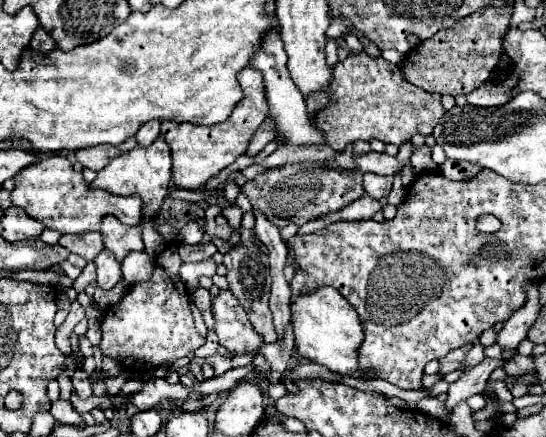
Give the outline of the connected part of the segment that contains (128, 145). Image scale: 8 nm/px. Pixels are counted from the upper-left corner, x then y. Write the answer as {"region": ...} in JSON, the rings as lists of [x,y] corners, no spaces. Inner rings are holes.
{"region":[[[130,137],[130,139],[124,141],[124,145],[120,145],[120,147],[98,145],[96,149],[80,149],[80,151],[76,151],[76,159],[78,159],[84,167],[88,167],[88,169],[100,171],[100,169],[104,169],[104,167],[112,161],[112,157],[124,155],[124,153],[128,153],[128,151],[134,149],[134,147],[136,147],[136,139]]]}

